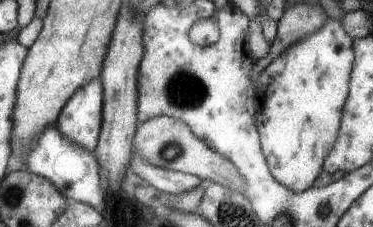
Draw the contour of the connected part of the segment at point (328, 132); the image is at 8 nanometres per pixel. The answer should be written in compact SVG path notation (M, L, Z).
M329 18L328 22L314 34L303 38L299 43L293 44L287 48L285 53L282 53L276 60L273 60L269 67L263 70L260 78L255 84L256 99L257 99L257 126L258 132L261 134L262 152L266 156L266 161L269 162L270 172L273 174L275 181L286 186L291 191L301 193L306 191L309 187L313 187L315 179L321 175L322 168L325 164L326 156L330 153L331 148L337 142L341 130L342 109L345 107L346 100L350 91L350 76L354 68L355 52L353 48L353 38L349 37L341 27L340 20L332 20Z

